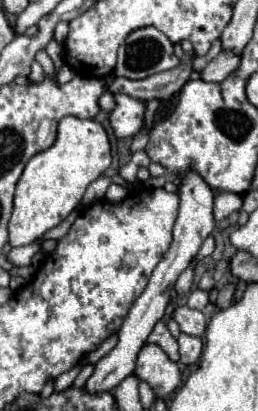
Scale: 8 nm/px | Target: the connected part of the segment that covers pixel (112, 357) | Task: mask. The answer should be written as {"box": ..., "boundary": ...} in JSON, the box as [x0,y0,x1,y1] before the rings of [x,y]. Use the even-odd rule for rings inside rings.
{"box":[86,172,214,394],"boundary":[[[188,172],[186,176],[182,176],[182,186],[180,186],[180,212],[174,224],[174,240],[170,244],[170,250],[164,254],[164,258],[158,262],[158,266],[154,268],[150,282],[146,286],[146,290],[140,294],[140,298],[136,298],[136,302],[132,304],[122,328],[118,330],[118,344],[116,348],[106,354],[102,360],[98,360],[94,364],[94,372],[86,382],[86,392],[88,394],[102,394],[102,392],[112,392],[126,376],[130,376],[134,372],[136,366],[136,356],[140,352],[140,348],[144,346],[148,334],[152,332],[152,326],[164,316],[168,300],[170,300],[170,290],[176,282],[176,278],[182,274],[182,270],[190,264],[190,260],[198,254],[202,242],[212,234],[214,230],[214,212],[212,212],[212,204],[214,204],[214,194],[210,190],[210,186],[196,174],[196,172]]]}

